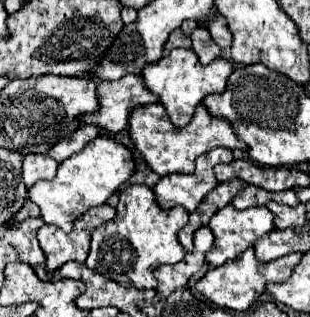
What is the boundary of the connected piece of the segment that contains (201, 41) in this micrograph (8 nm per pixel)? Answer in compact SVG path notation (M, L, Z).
M197 26L191 34L191 40L193 40L193 52L199 56L201 64L209 64L219 58L221 48L217 48L217 44L213 44L213 38L209 36L209 32L205 28Z

